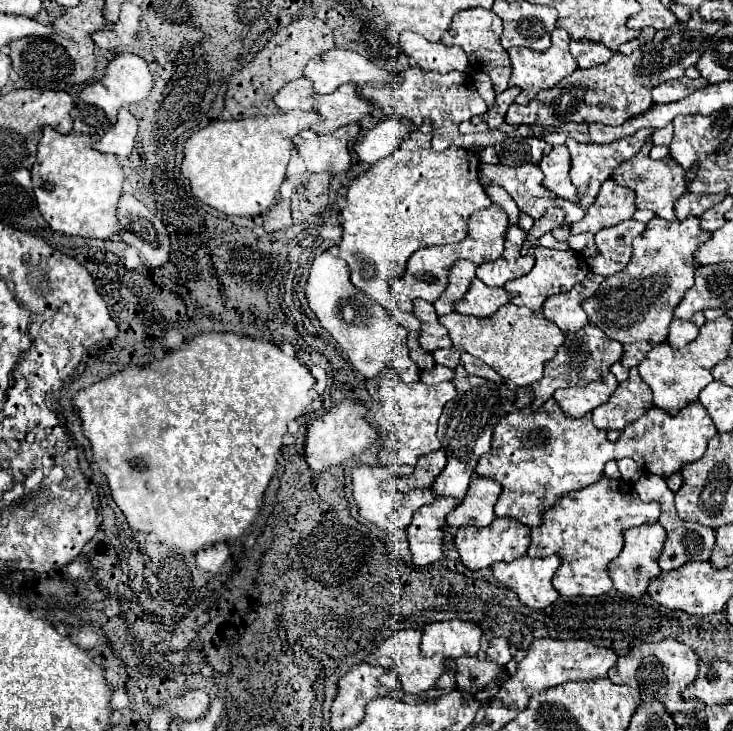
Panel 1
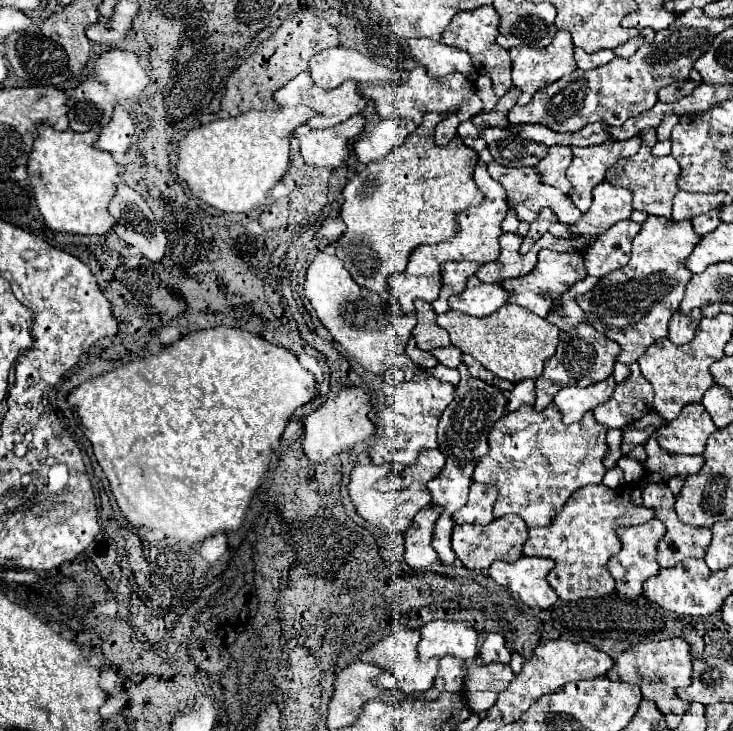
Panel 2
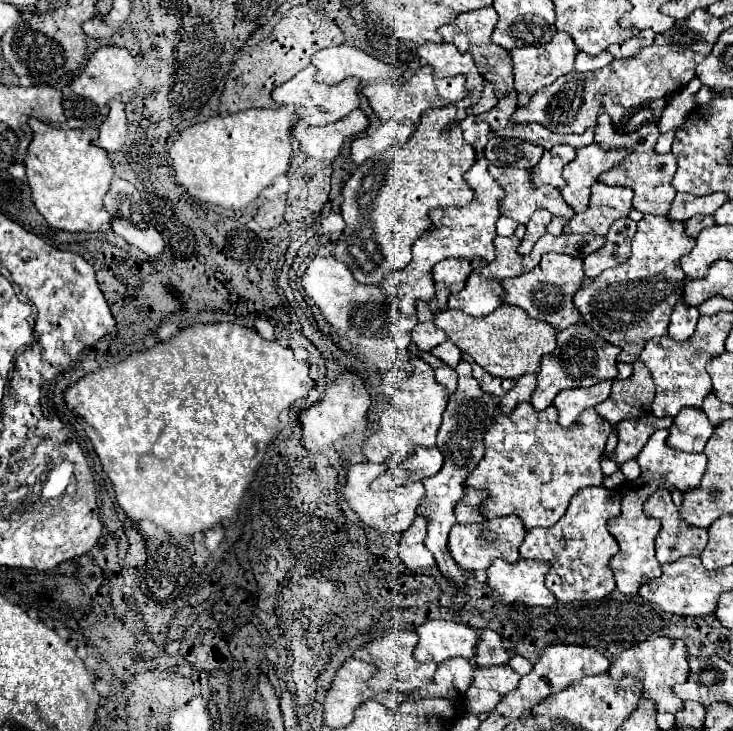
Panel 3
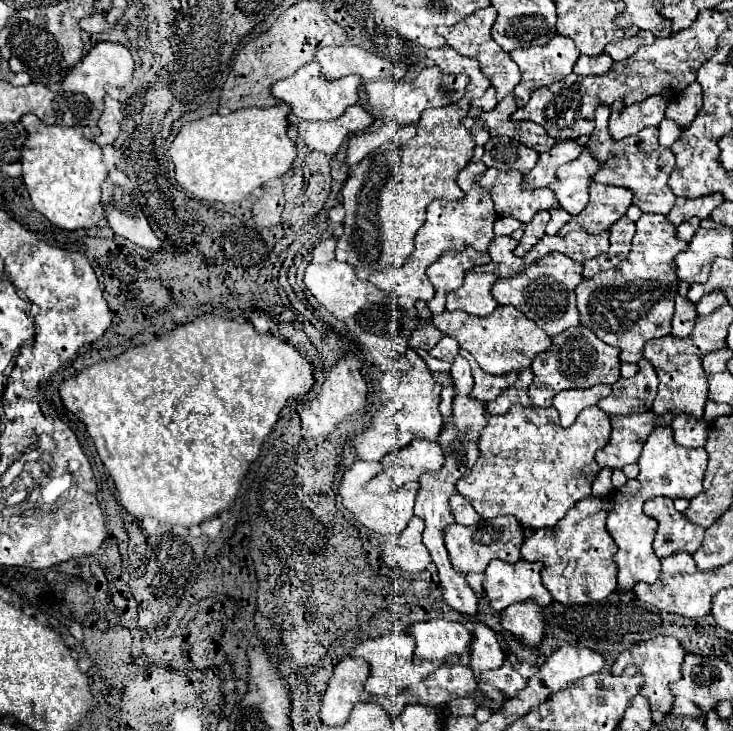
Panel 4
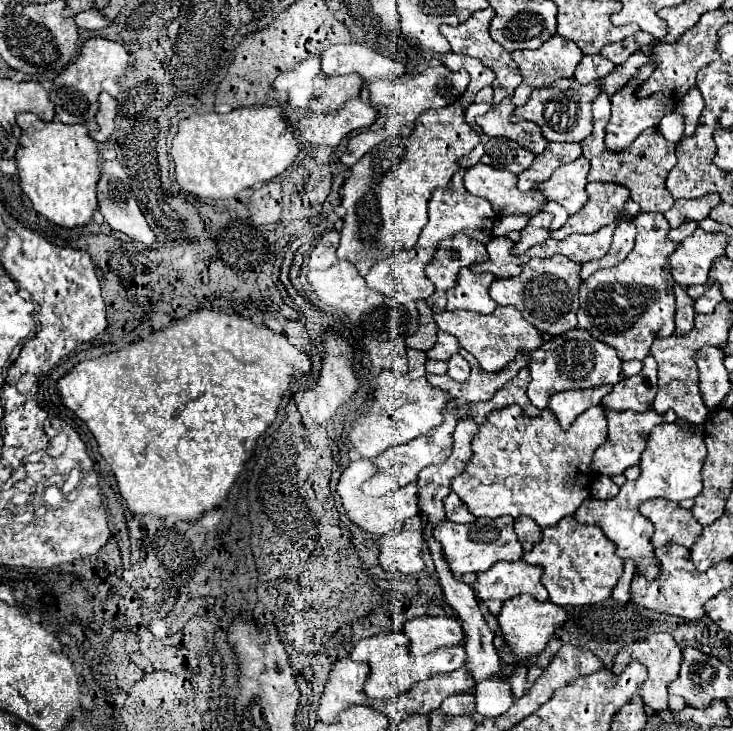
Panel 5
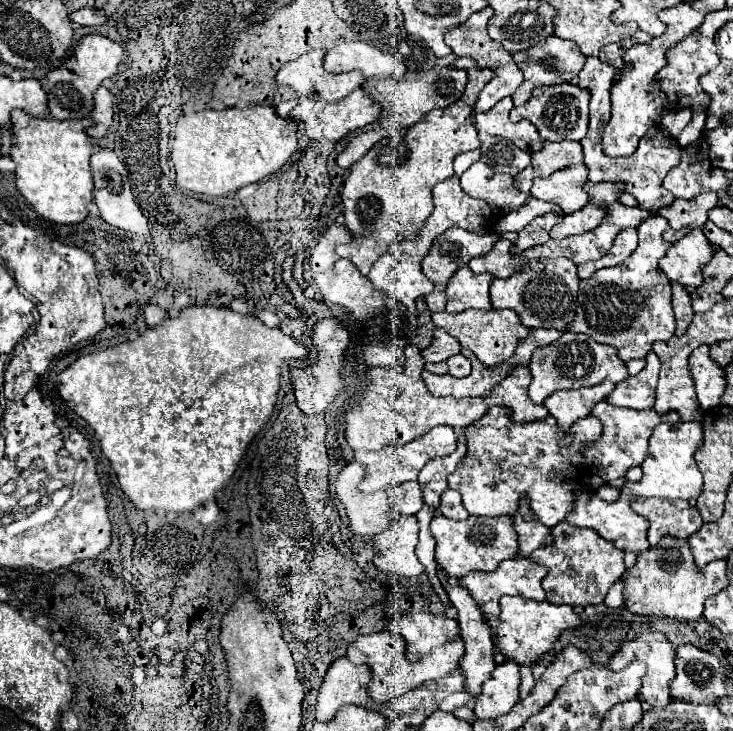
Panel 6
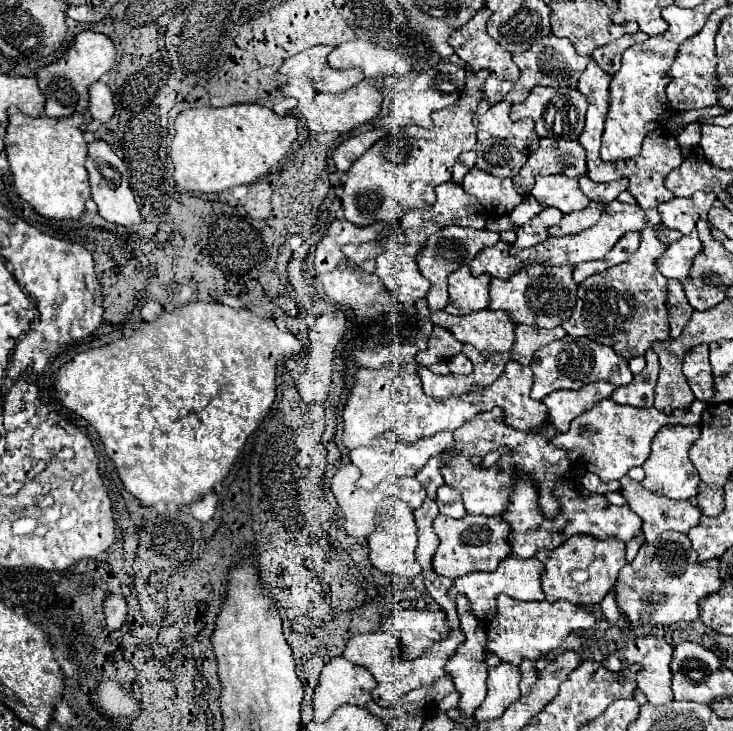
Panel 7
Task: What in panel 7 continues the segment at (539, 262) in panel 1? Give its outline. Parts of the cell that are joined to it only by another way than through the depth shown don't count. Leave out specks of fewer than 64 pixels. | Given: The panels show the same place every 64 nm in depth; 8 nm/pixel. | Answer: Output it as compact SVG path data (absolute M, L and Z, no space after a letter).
M532 264L532 270L520 270L508 280L492 278L490 282L490 308L506 310L512 314L516 324L528 324L538 328L556 328L562 326L564 320L572 316L572 308L576 304L578 284L572 278L572 264L548 266L548 264Z

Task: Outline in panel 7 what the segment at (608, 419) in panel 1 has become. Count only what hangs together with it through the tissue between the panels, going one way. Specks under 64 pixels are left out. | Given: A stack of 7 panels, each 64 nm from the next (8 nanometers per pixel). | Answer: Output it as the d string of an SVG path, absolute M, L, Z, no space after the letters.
M650 348L646 352L646 368L634 376L634 380L626 386L620 386L612 392L612 400L616 404L628 404L628 406L638 406L638 408L646 408L654 404L654 386L658 380L658 356L656 352Z

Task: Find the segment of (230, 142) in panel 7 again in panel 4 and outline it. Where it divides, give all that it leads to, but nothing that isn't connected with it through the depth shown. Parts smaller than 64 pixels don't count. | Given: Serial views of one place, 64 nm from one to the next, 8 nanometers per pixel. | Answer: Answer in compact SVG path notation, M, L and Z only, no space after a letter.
M288 104L272 108L244 108L226 116L212 114L182 126L170 144L170 158L176 166L176 182L198 200L240 204L266 182L286 174L296 158L288 138Z

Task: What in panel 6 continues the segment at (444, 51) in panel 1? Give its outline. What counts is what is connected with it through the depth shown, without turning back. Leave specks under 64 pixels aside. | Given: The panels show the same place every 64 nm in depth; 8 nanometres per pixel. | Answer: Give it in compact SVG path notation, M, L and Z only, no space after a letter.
M459 57L454 67L468 71L464 96L444 110L430 110L424 120L408 128L408 134L380 140L380 144L350 168L350 176L344 180L344 226L352 234L352 242L338 246L336 252L340 258L350 260L362 274L370 272L374 260L384 256L392 242L404 238L416 240L432 212L432 188L454 174L452 162L458 154L480 146L470 112L492 72L478 68L470 57Z

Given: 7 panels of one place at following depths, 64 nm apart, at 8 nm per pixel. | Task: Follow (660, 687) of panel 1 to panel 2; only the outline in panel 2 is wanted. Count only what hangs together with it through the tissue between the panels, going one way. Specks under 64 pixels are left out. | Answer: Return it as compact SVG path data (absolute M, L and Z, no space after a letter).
M682 638L634 644L632 648L628 648L616 658L614 666L608 670L606 676L610 680L638 684L642 688L644 700L656 702L656 706L662 712L684 712L690 706L690 702L680 700L676 694L676 688L688 686L692 680L692 654L690 654L690 646Z

